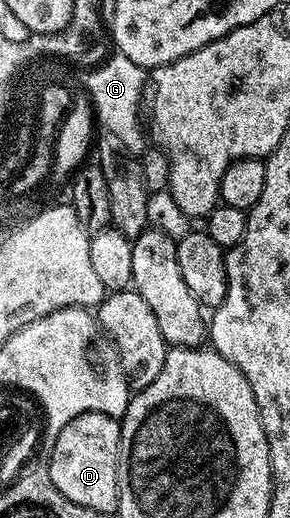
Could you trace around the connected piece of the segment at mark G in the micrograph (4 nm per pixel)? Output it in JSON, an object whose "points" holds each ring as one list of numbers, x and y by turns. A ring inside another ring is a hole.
{"points":[[118,53,108,56,100,65,88,72,85,88,91,99,92,109,98,126,103,131,115,137,128,152,141,157,147,149,141,119,143,87,146,83,147,71]]}

